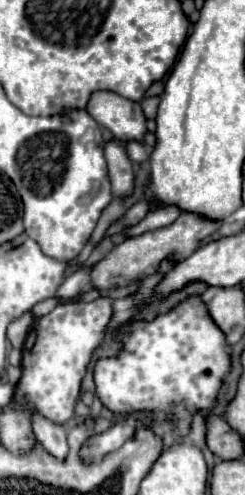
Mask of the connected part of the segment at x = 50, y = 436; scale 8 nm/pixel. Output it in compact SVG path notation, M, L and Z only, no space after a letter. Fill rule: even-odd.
M33 415L33 429L37 435L37 441L43 445L43 449L53 455L59 461L65 461L69 455L67 445L67 429L57 427L55 423L49 423L49 419L41 419L39 415Z

